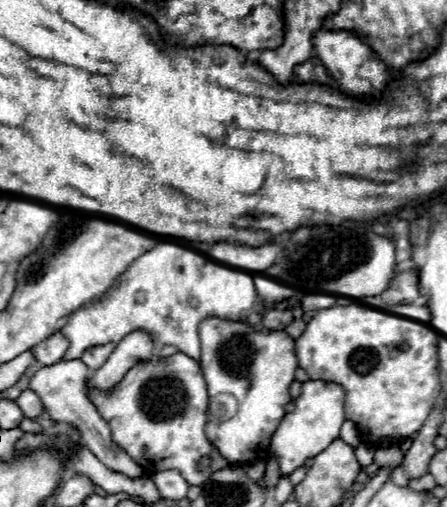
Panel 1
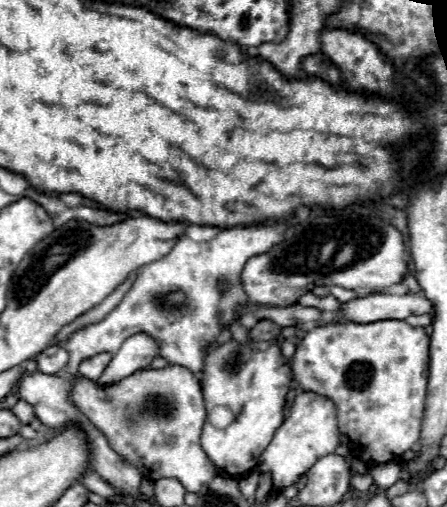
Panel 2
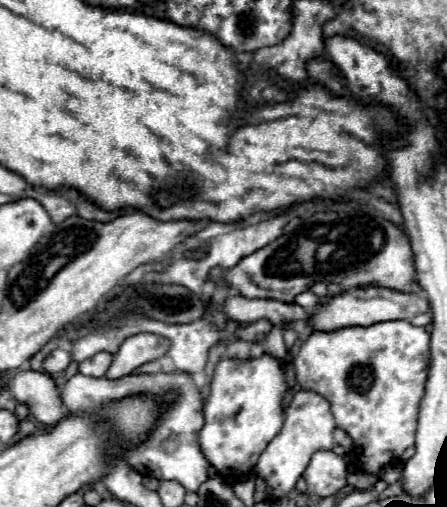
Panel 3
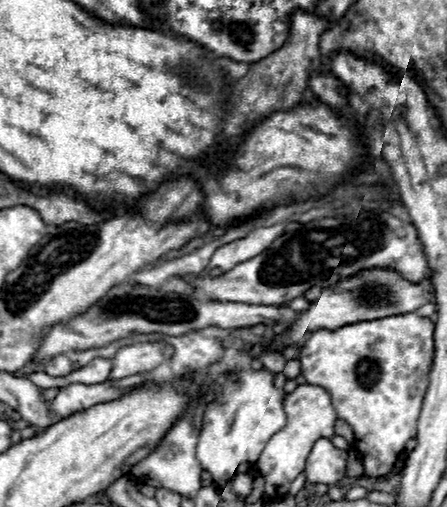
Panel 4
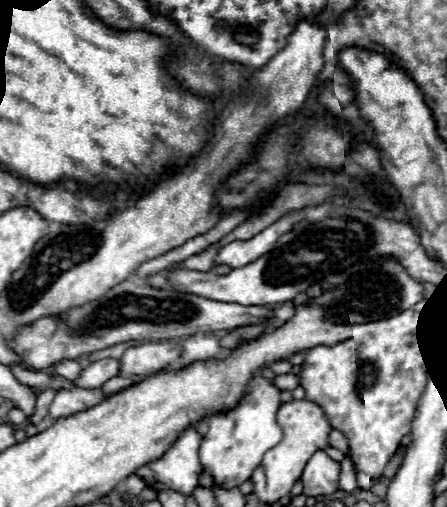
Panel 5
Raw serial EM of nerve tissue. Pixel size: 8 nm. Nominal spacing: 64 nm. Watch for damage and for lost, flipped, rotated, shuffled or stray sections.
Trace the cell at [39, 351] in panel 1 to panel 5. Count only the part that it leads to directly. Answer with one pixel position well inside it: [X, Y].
[67, 368]

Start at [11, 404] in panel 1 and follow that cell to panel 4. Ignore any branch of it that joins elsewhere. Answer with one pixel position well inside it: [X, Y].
[0, 433]

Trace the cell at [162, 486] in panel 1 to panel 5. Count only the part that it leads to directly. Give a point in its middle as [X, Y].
[176, 503]

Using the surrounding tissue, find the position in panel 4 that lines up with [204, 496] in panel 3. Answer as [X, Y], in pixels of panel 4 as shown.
[201, 503]

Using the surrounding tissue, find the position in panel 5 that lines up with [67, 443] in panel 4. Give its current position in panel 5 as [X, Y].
[71, 442]

